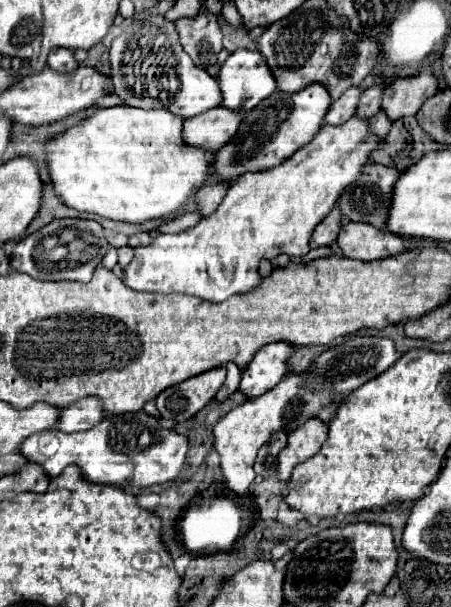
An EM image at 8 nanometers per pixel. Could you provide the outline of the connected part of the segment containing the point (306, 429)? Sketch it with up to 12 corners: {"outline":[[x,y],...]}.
{"outline":[[313,418],[289,434],[279,454],[279,480],[327,442],[327,422]]}

